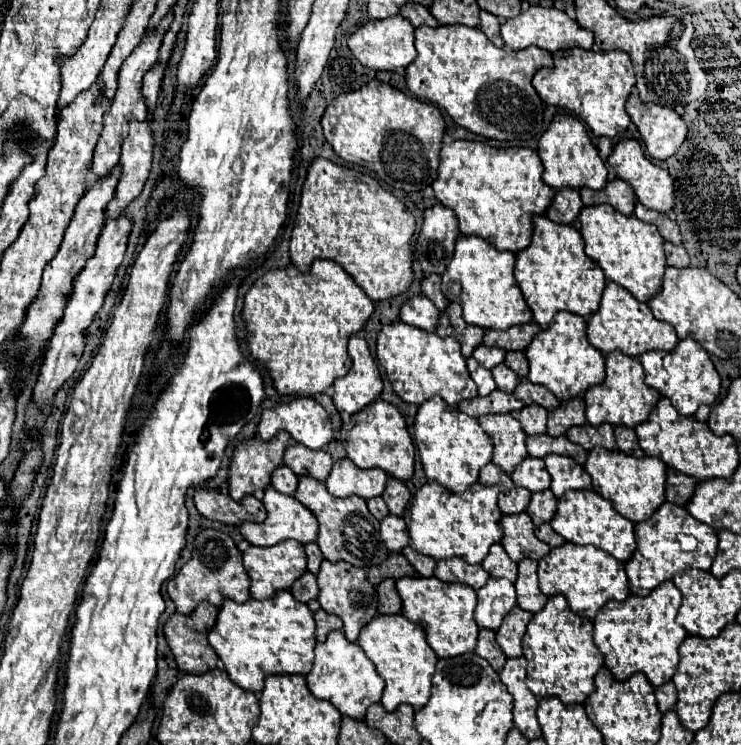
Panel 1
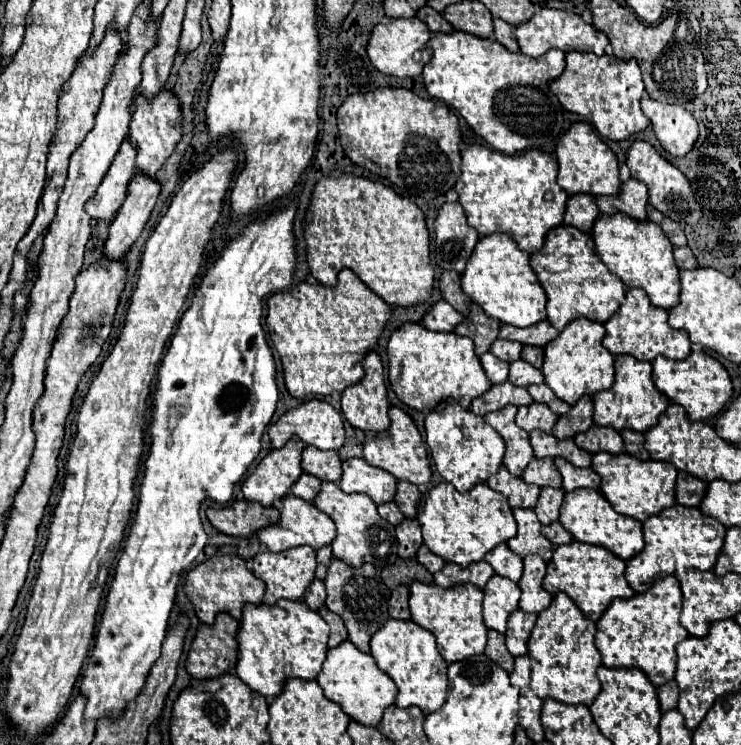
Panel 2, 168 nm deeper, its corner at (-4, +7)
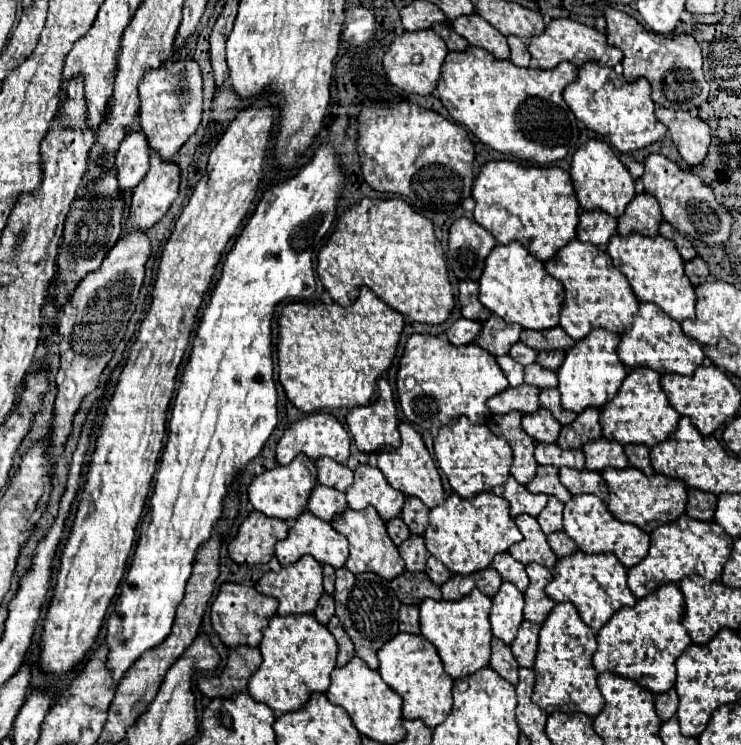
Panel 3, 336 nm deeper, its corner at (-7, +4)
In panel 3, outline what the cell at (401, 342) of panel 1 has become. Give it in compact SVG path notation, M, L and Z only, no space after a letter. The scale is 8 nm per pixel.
M413 334L407 340L397 376L401 410L423 430L437 430L459 416L467 416L475 424L485 424L491 416L487 400L507 386L507 378L493 354L481 350L477 344L453 346L447 338L429 334Z

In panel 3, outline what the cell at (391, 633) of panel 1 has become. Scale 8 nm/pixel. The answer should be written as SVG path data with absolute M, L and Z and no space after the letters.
M397 634L379 650L379 674L403 698L403 716L407 720L423 720L427 728L439 726L451 712L453 680L445 674L441 658L431 642L423 636Z

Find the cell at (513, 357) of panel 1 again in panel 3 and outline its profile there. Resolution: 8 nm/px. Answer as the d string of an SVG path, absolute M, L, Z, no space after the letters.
M555 350L555 352L539 352L539 356L537 356L537 362L541 366L553 370L553 372L559 370L559 366L561 366L563 360L565 360L565 352L561 352L561 350Z

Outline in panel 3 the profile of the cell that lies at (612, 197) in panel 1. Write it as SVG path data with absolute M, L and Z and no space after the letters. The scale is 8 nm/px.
M637 194L633 202L627 206L625 214L619 218L619 234L645 234L645 236L657 236L659 224L663 222L661 210L657 208L657 200L649 194Z

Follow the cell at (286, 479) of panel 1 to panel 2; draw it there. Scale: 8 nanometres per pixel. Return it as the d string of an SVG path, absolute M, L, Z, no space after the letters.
M302 473L298 483L294 483L294 487L290 489L292 495L304 499L304 501L314 501L316 493L320 491L320 479L316 479L314 475L308 475L308 473Z

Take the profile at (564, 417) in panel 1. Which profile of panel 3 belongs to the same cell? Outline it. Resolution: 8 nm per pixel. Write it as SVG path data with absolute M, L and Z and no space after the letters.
M587 408L581 412L573 424L563 426L557 444L565 450L571 448L581 448L589 440L601 438L601 424L599 424L599 410L597 408Z

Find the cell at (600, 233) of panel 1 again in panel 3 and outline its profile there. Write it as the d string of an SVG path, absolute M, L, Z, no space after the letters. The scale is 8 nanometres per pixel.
M631 234L627 238L615 236L611 238L607 252L613 258L617 270L629 280L639 302L657 304L665 314L669 314L677 322L695 316L695 288L683 272L683 258L681 254L677 254L673 242L661 236L655 238L641 236L641 234Z

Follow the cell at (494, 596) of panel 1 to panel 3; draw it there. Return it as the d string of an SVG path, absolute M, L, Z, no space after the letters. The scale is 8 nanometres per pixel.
M503 582L491 606L493 636L511 644L517 636L517 628L523 622L523 594L509 582Z

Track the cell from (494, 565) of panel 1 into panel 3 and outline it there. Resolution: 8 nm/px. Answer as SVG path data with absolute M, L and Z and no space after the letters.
M501 552L493 558L491 566L501 574L503 582L511 582L517 586L519 592L525 592L529 586L529 578L525 572L525 566L521 562L517 562L509 552Z

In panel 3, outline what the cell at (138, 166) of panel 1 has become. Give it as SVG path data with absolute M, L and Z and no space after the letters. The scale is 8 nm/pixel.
M169 58L165 66L149 72L139 86L141 98L141 128L149 140L151 150L159 152L161 158L169 160L189 140L201 122L203 110L203 76L199 64L191 58Z

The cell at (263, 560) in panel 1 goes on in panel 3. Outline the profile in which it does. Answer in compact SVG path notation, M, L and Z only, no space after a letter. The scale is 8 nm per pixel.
M303 556L295 564L283 566L279 572L267 572L259 580L259 590L261 590L261 594L267 594L267 596L273 596L279 600L279 610L277 610L279 616L313 614L313 610L323 594L323 574L321 572L323 572L323 568L315 558Z

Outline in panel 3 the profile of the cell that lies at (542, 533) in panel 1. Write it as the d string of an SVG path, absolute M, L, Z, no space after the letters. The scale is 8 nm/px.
M553 532L553 534L547 536L547 540L549 540L549 546L551 546L551 550L555 552L557 558L571 556L577 550L577 544L565 532Z

